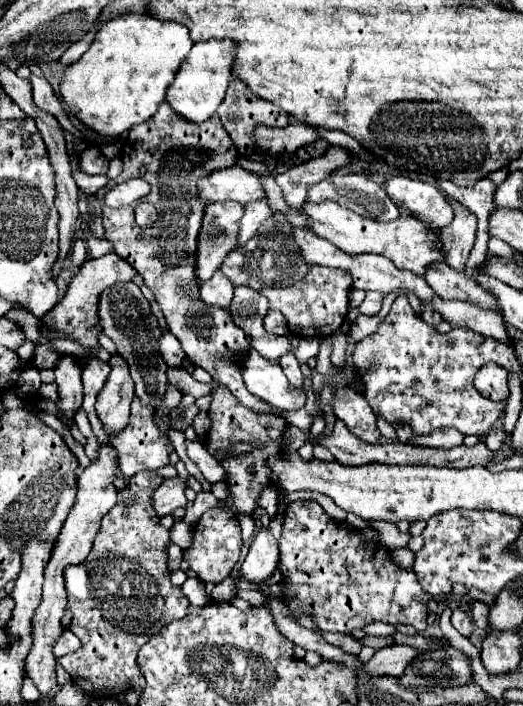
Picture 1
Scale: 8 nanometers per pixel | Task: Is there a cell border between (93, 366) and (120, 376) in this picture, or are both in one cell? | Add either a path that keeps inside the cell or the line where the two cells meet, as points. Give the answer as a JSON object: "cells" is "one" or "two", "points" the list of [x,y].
{"cells":"two","points":[[109,362],[111,366],[110,375],[106,380],[106,385],[98,394],[95,403],[95,413],[100,419],[102,428],[105,430],[109,441]]}

